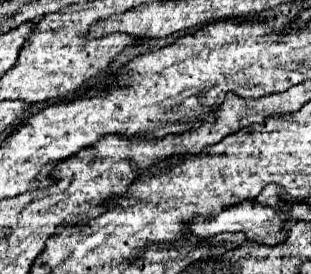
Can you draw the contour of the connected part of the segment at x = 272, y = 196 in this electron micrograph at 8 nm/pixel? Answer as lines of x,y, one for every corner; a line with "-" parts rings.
265,186
263,188
263,194
259,194
259,200
255,200
255,202
259,202
259,204
263,204
263,206
275,206
275,204
279,204
279,194
283,192
283,188
281,186

